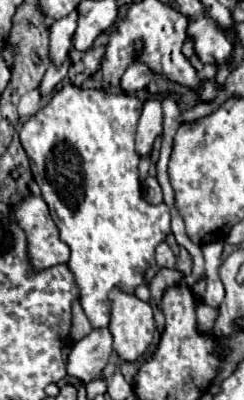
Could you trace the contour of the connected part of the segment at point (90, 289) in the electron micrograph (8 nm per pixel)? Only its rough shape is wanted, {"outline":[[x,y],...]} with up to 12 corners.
{"outline":[[67,85],[21,129],[91,327],[159,271],[135,95]]}

